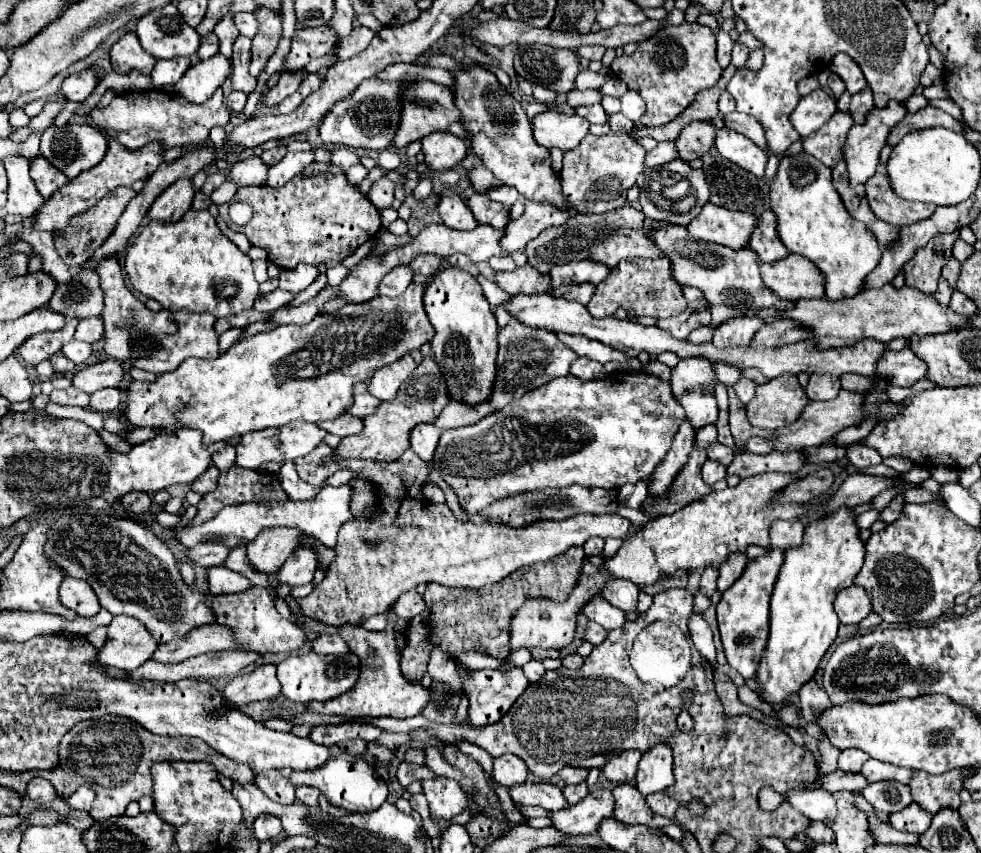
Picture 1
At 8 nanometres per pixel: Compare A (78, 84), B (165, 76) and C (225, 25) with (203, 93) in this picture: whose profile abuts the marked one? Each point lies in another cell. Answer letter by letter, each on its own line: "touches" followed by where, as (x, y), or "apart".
A: apart
B: touches (184, 73)
C: touches (224, 54)

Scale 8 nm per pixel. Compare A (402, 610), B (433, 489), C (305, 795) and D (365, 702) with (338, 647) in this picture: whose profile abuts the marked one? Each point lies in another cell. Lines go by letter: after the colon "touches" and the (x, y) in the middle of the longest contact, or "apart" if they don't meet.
A: apart
B: apart
C: apart
D: touches (339, 635)

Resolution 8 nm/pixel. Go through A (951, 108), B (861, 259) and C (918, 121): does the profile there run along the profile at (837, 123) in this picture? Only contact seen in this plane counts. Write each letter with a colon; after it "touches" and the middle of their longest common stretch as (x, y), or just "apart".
A: apart
B: touches (817, 159)
C: apart

